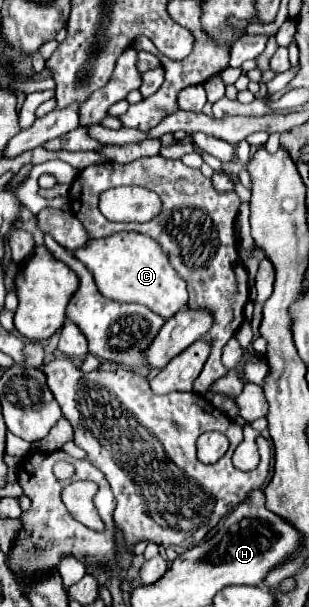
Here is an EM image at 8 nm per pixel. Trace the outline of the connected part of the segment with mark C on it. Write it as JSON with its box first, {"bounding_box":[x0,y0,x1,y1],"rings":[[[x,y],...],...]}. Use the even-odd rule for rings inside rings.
{"bounding_box":[75,232,189,318],"rings":[[[121,232],[99,240],[91,238],[83,248],[75,252],[75,256],[93,274],[95,284],[105,298],[143,304],[149,310],[155,310],[163,318],[171,318],[187,304],[189,296],[185,280],[179,274],[175,274],[163,248],[159,248],[159,244],[149,236],[135,232]]]}

